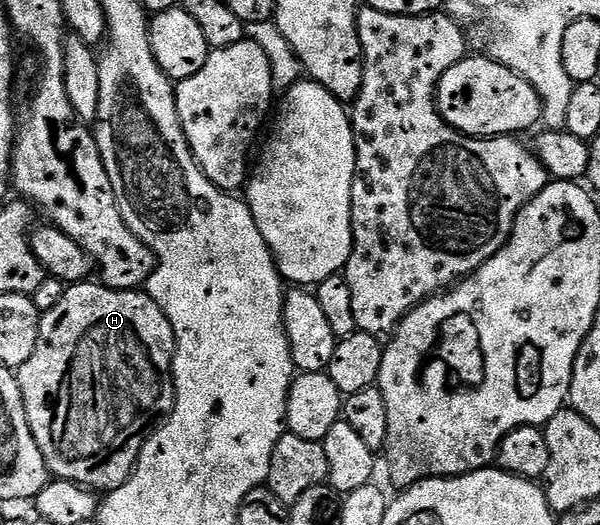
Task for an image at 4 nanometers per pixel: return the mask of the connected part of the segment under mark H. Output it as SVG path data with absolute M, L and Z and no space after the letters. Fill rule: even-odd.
M85 281L71 284L65 290L62 301L54 305L54 309L43 312L38 329L38 345L34 345L34 353L30 353L30 361L18 368L20 392L24 398L24 408L30 429L34 433L34 441L46 461L49 472L57 479L74 481L84 487L91 487L97 493L107 493L118 489L132 476L138 457L146 445L146 441L171 415L176 404L176 386L172 380L172 354L176 351L174 329L162 313L158 304L143 290L115 291L105 287L100 281Z

